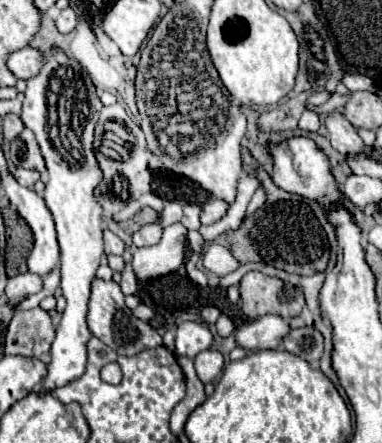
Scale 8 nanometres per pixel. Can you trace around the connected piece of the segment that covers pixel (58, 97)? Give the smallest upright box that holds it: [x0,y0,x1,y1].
[22,52,104,396]

